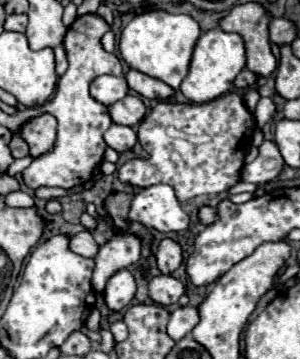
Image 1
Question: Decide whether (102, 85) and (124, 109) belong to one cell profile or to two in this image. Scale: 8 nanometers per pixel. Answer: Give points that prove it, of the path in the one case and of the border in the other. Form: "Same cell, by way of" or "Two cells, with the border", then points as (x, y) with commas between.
Two cells, with the border (108, 107), (119, 100), (123, 100), (131, 92)

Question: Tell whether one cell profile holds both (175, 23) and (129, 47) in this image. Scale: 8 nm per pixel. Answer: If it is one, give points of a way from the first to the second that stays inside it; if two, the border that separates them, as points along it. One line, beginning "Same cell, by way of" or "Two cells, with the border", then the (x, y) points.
Same cell, by way of (167, 29), (151, 51)

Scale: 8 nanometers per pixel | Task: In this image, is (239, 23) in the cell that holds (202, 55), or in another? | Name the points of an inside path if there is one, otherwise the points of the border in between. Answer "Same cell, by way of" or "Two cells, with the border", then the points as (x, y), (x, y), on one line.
Two cells, with the border (220, 28), (225, 32), (239, 34), (239, 36), (243, 38), (244, 45), (246, 48), (246, 67)

